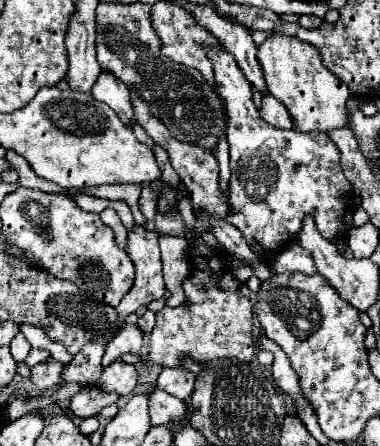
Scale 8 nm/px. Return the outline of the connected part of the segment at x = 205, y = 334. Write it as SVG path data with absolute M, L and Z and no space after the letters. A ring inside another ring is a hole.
M171 211L171 215L155 217L155 227L161 235L183 235L189 239L189 257L193 261L191 275L183 283L183 291L189 297L189 307L161 309L157 313L157 325L149 337L149 361L163 367L179 367L179 357L183 353L191 355L195 361L205 363L215 357L237 357L239 361L251 361L255 355L253 345L253 307L247 297L237 293L227 293L217 289L217 279L225 269L225 259L217 255L217 261L211 261L211 249L195 237L183 223L179 211ZM223 261L223 263L221 263ZM205 289L205 291L203 291Z

